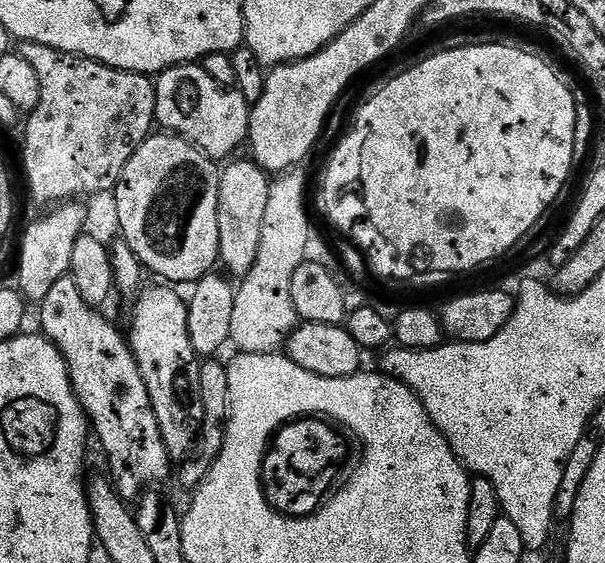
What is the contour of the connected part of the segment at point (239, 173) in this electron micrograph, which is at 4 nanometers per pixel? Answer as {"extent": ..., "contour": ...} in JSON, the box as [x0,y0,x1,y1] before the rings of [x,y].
{"extent":[218,159,271,277],"contour":[[[251,159],[231,161],[227,169],[224,168],[219,175],[220,198],[218,199],[218,221],[220,222],[220,252],[221,263],[234,274],[235,277],[245,276],[255,261],[256,253],[260,246],[261,227],[264,226],[265,207],[268,206],[268,196],[271,193],[271,179],[258,164]]]}

